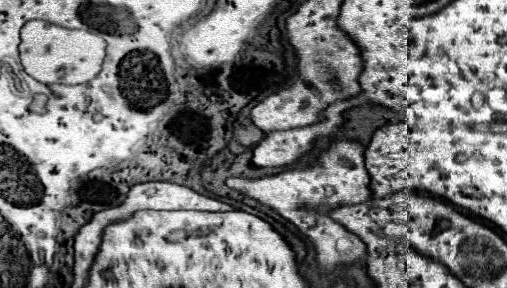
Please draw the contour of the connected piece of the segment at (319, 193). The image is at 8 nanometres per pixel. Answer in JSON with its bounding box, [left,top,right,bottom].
[226,140,372,270]

